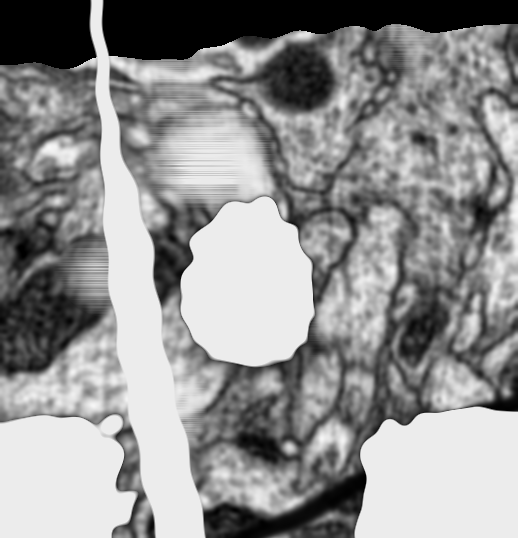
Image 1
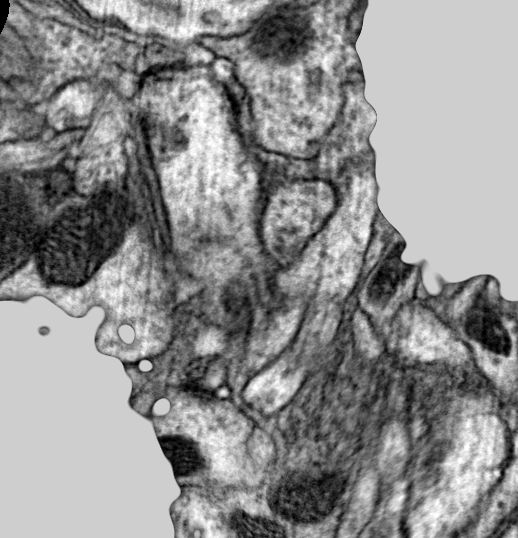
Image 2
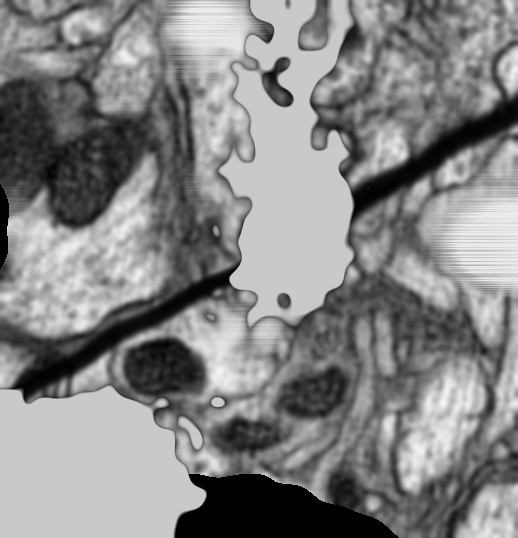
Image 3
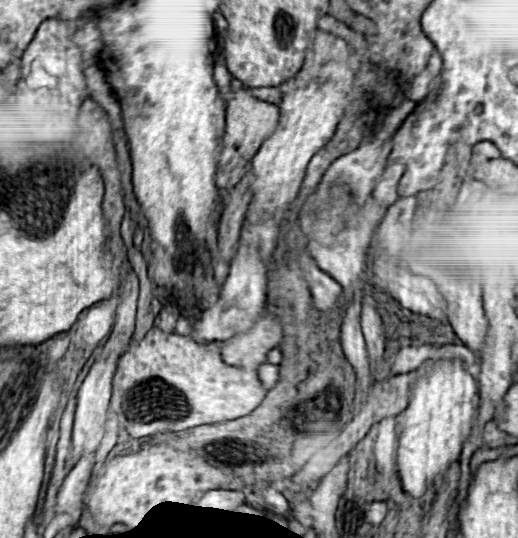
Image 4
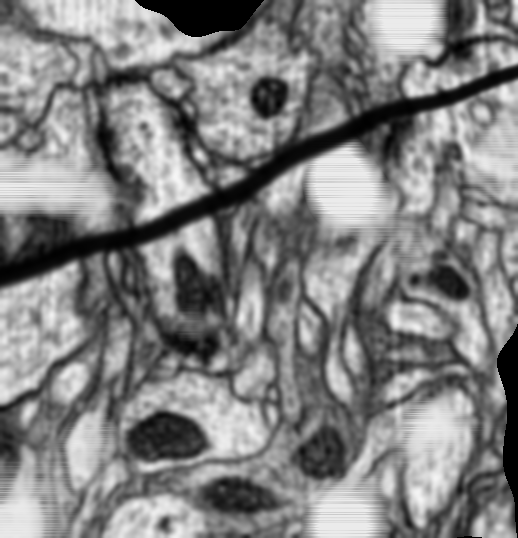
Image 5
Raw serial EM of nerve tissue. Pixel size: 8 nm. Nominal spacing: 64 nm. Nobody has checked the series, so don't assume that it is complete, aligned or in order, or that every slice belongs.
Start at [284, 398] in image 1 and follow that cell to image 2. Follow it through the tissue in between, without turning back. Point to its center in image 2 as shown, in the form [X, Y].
[216, 372]

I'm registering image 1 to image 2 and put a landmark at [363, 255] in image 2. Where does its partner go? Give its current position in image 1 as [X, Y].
[393, 297]

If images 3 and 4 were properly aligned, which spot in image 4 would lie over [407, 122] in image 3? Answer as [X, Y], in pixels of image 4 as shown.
[333, 94]

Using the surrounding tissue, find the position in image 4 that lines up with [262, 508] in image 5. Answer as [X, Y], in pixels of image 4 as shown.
[248, 463]

